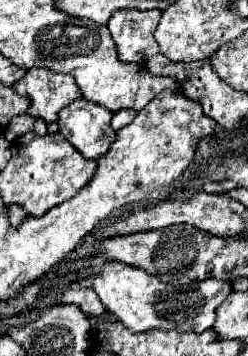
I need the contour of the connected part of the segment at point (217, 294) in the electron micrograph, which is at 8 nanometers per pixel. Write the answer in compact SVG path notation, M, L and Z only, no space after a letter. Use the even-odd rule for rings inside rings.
M104 263L102 269L88 277L92 281L92 289L98 293L104 307L116 315L130 331L142 333L150 329L166 329L166 331L196 331L202 333L210 329L216 321L216 307L232 293L228 281L192 281L188 287L174 287L170 283L160 281L154 275L148 275L144 269L136 269L124 263Z

